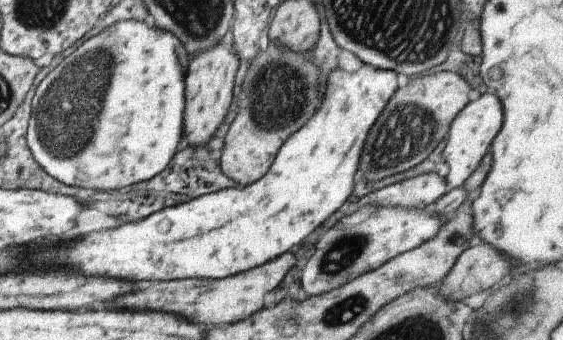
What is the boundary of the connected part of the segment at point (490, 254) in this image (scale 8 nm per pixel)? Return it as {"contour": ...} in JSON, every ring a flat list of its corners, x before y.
{"contour":[[491,246,467,247,442,278,437,292,445,301,461,301,483,288,497,286,509,272,507,258,495,254]]}

